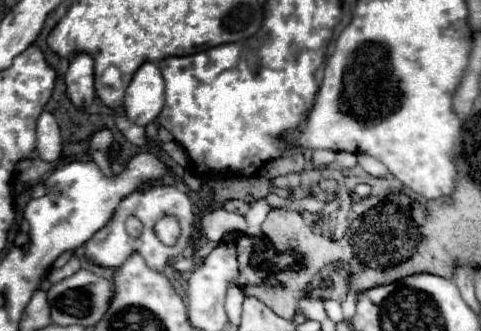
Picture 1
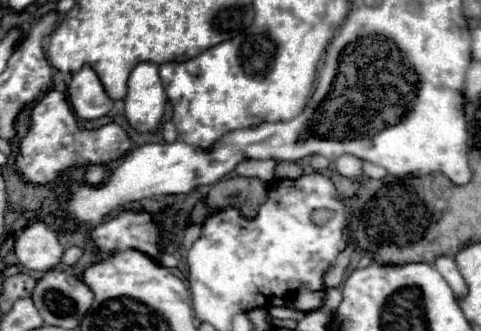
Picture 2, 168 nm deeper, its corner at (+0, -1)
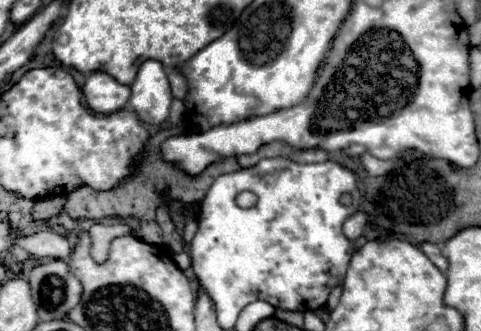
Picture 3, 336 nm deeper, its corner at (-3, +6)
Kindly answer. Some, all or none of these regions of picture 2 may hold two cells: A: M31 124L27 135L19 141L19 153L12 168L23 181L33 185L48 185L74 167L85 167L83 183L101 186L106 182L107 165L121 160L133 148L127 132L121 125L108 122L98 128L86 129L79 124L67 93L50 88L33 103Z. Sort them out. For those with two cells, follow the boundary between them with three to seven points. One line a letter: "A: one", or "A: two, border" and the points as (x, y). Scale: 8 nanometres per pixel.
A: one

